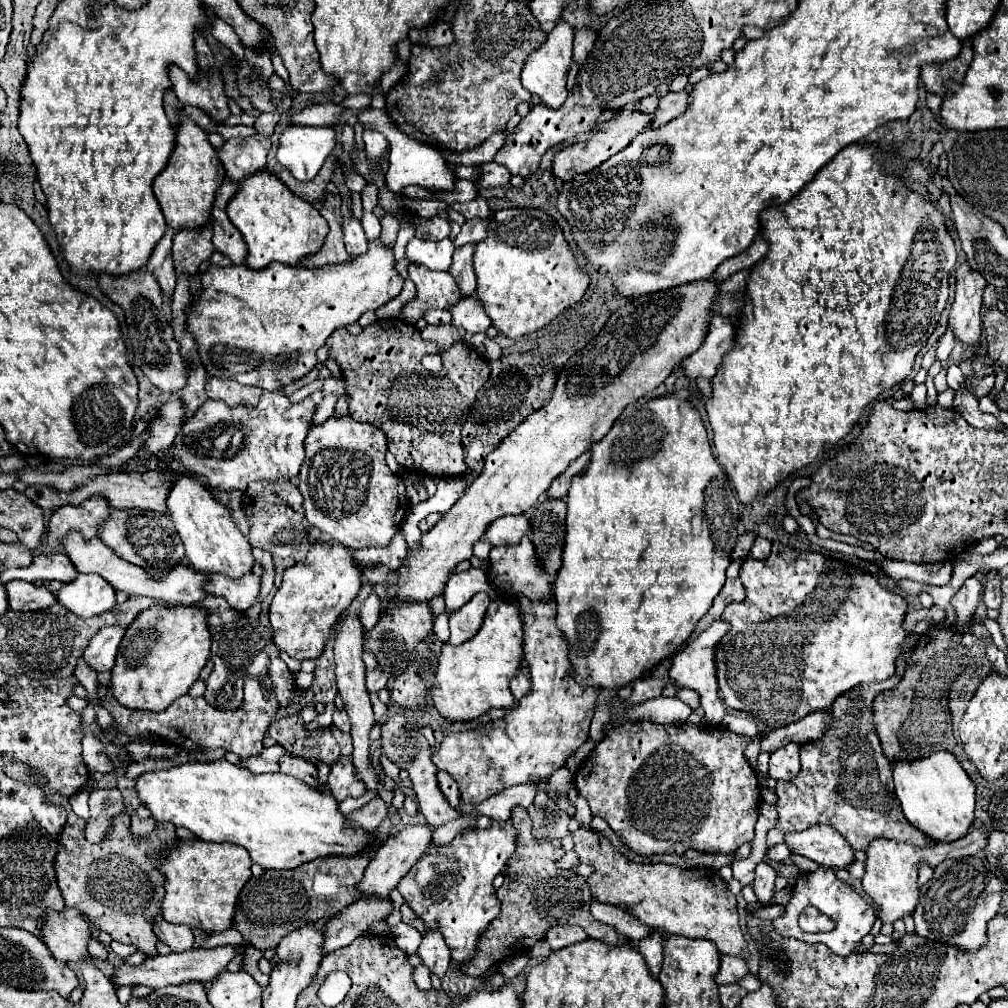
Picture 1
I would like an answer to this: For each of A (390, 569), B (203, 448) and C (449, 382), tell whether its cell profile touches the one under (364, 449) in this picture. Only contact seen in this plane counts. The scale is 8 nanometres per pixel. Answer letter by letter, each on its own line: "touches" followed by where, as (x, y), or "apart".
A: touches (377, 546)
B: touches (304, 454)
C: touches (367, 423)

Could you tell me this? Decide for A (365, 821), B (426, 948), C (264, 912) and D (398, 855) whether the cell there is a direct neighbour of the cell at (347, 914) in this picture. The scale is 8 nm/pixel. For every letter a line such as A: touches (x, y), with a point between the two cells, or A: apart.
A: apart
B: apart
C: touches (343, 908)
D: touches (375, 895)

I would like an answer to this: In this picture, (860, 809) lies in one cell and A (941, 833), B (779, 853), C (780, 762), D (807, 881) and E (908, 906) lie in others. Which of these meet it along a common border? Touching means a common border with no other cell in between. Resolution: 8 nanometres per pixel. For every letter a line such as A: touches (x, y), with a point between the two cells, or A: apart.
A: touches (901, 808)
B: touches (775, 844)
C: touches (799, 768)
D: apart
E: touches (900, 841)

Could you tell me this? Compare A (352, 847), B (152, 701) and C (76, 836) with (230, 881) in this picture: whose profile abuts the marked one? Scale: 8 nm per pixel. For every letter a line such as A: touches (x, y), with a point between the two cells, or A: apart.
A: touches (231, 843)
B: apart
C: touches (165, 876)

